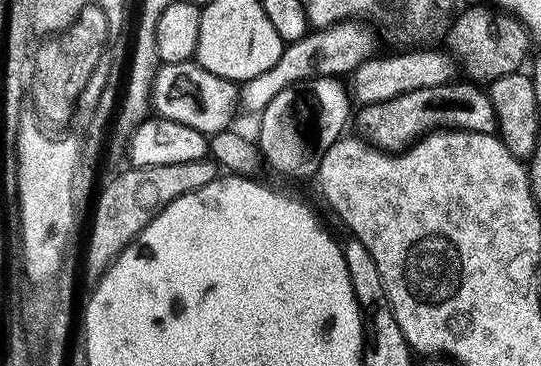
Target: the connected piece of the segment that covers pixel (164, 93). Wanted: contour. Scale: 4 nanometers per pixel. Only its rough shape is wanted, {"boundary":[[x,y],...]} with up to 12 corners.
{"boundary":[[160,64],[150,108],[206,135],[232,128],[236,82]]}

